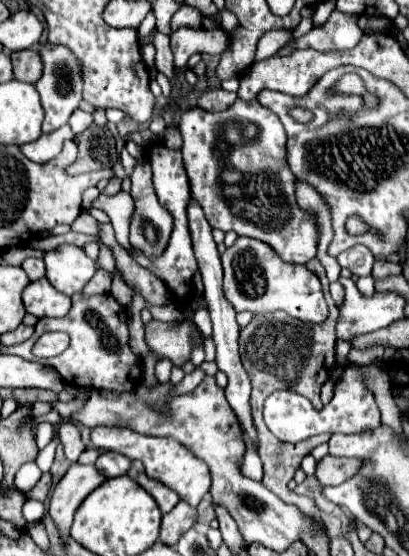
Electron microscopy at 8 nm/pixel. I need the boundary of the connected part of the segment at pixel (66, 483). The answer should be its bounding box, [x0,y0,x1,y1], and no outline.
[49,464,103,536]

